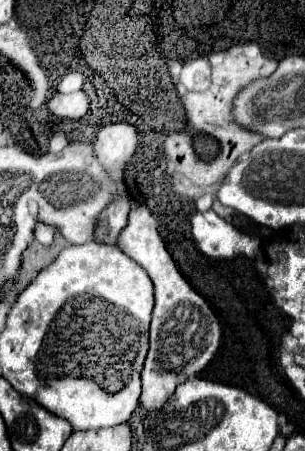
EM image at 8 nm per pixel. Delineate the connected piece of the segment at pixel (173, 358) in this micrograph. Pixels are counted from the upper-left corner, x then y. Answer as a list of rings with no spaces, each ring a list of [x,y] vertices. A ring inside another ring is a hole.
[[[134,204],[126,228],[118,236],[118,248],[138,262],[154,282],[156,306],[150,324],[150,350],[142,370],[142,396],[140,406],[150,412],[160,408],[174,392],[176,384],[200,374],[218,354],[224,344],[224,326],[218,312],[190,282],[180,274],[176,262],[166,250],[158,234],[158,222],[144,204]]]

